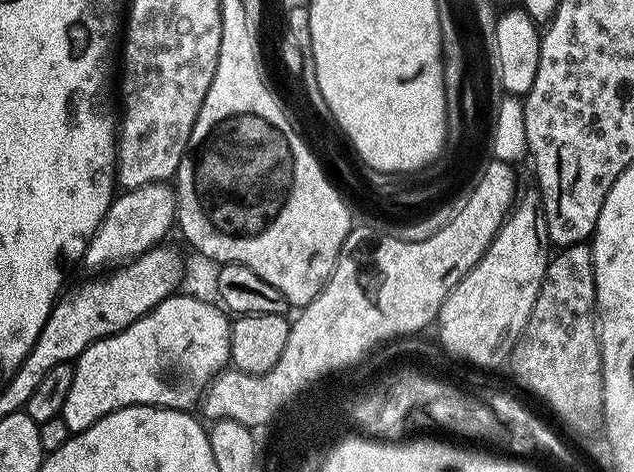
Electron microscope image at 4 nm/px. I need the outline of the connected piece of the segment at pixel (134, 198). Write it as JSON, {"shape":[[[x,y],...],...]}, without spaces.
{"shape":[[[157,181],[154,184],[124,190],[114,198],[112,207],[101,220],[100,227],[90,237],[82,262],[93,269],[91,271],[128,264],[133,258],[151,248],[156,248],[170,229],[172,231],[174,228],[176,216],[177,195],[172,184]]]}

